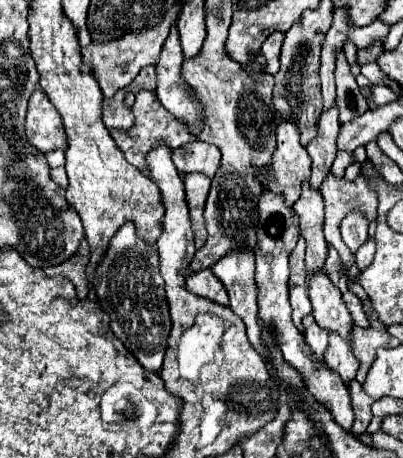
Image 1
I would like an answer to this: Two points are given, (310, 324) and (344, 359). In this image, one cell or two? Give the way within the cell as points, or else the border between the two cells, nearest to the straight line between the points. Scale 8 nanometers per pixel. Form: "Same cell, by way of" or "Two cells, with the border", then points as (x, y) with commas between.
Two cells, with the border (324, 361), (325, 351), (327, 345), (329, 344), (328, 331)

